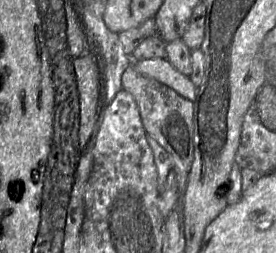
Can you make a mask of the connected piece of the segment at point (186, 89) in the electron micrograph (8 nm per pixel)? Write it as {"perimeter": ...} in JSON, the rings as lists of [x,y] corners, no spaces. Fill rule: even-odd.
{"perimeter":[[[152,58],[133,63],[134,69],[140,75],[157,80],[172,88],[182,97],[194,101],[197,87],[189,76],[176,70],[166,58]]]}

